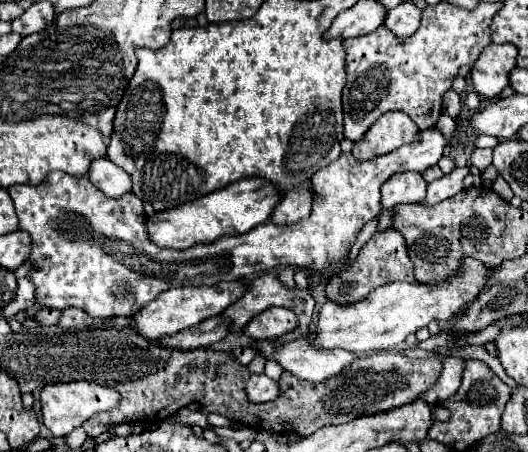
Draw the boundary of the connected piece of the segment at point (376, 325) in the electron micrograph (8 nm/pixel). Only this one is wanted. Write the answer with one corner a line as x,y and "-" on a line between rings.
475,258
463,260
463,270
459,278
449,278
443,284
385,284
375,288
367,298
355,304
339,306
335,302
325,302
319,312
319,326
313,332
313,344
323,348
343,348
355,354
369,354
379,350
395,350
405,342
409,334
427,326
431,320
451,320
461,308
465,308
483,288
485,278
491,270
485,268

